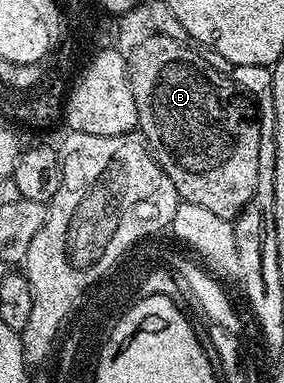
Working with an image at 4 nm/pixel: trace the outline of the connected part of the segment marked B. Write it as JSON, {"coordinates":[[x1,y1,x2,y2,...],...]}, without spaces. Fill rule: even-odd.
{"coordinates":[[151,34,145,49,136,54,138,62,133,63,129,84,130,90,134,94,134,106,138,106,138,128,149,149,154,153,156,160,163,166,166,175,174,182,177,197,183,203,202,206,204,209,218,214,218,218,235,221,242,209,250,202,250,198,258,186,258,146,260,145,258,113,253,101,245,93,239,91,228,76,218,74,218,70,210,70,210,66,205,62,203,55,195,47,192,47,193,49,188,47,189,45,185,42,174,42,174,38]]}

